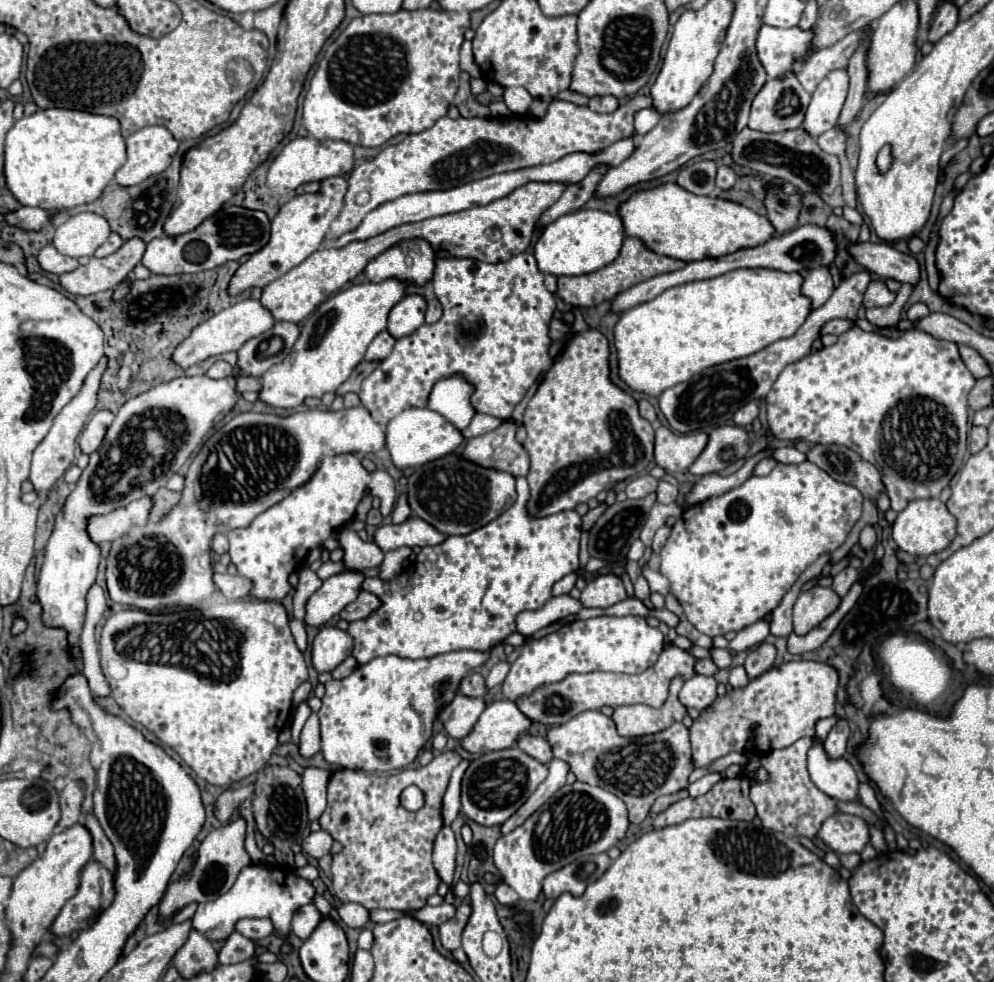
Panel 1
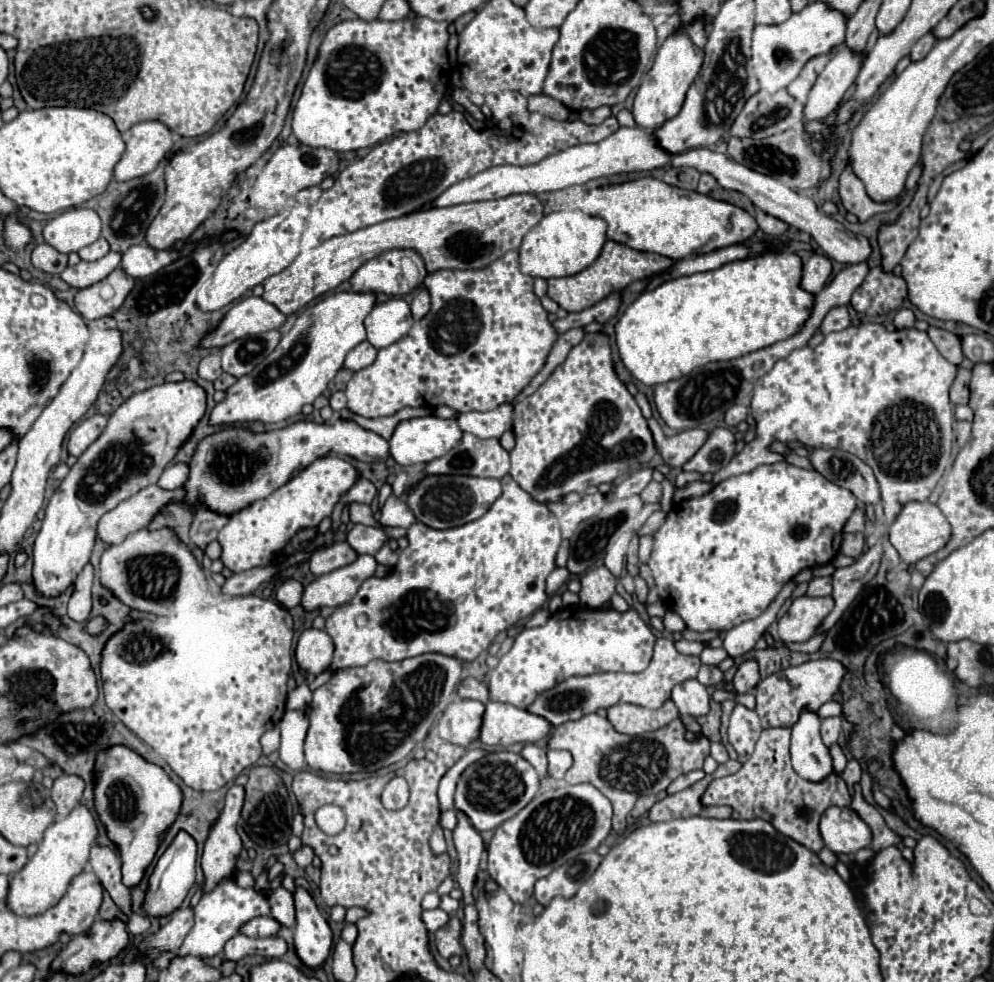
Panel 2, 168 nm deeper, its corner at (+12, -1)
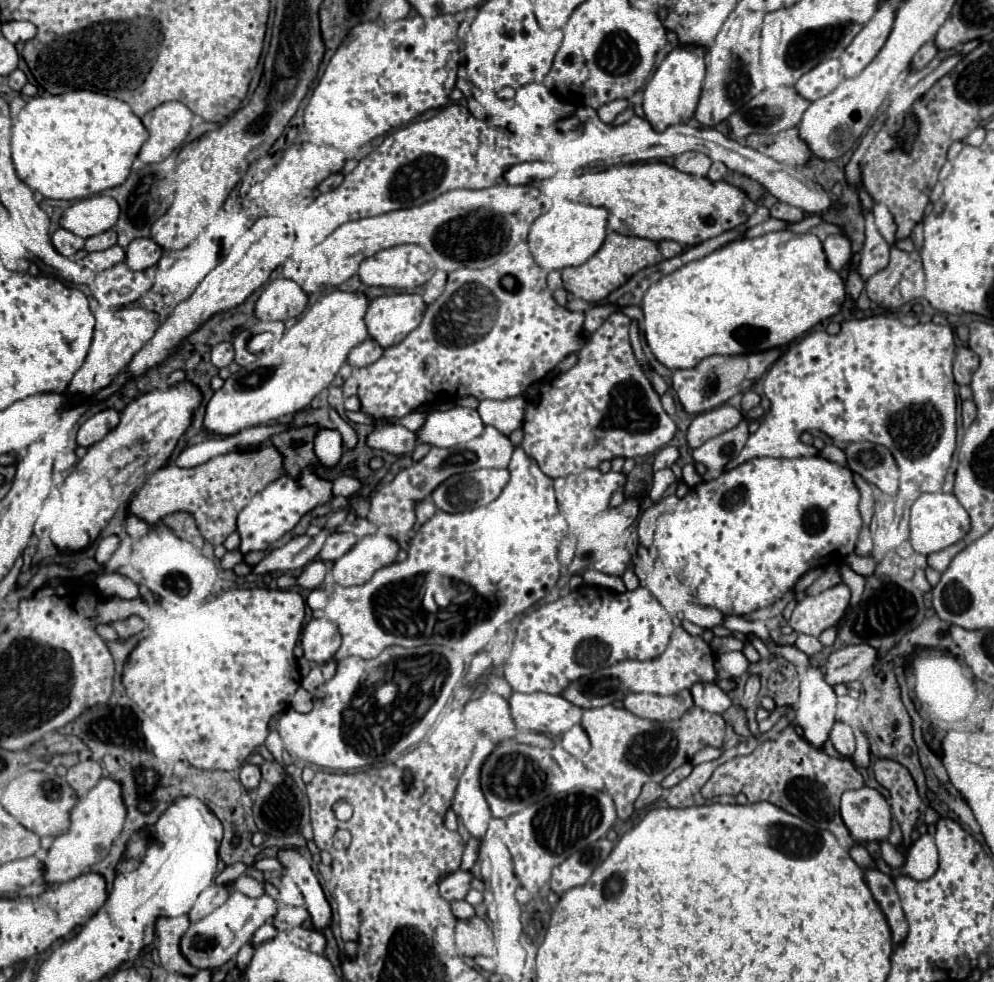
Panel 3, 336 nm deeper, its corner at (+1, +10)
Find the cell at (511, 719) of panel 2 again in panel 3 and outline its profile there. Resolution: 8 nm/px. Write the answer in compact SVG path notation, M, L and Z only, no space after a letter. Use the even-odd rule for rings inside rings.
M513 692L509 698L509 710L519 730L533 730L539 734L557 736L581 722L583 708L577 708L563 696L545 692L521 694Z

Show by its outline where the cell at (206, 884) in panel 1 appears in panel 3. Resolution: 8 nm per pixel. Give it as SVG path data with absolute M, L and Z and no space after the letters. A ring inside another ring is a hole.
M245 764L245 766L241 768L239 778L241 778L241 782L243 782L243 786L245 786L247 790L255 790L255 788L259 786L259 780L261 780L261 770L259 770L259 766L255 766L255 764Z

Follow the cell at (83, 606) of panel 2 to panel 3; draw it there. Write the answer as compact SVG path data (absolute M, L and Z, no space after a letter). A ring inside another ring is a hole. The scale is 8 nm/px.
M107 536L107 538L103 538L101 542L99 542L99 546L97 546L97 552L95 552L95 560L99 562L99 564L105 564L111 556L113 556L113 552L117 550L117 546L119 546L119 542L121 542L121 538L119 536Z

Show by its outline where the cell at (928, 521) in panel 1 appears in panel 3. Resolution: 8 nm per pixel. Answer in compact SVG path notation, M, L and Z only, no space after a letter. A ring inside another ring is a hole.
M937 492L937 494L921 494L915 504L911 506L911 546L919 554L933 554L939 552L955 542L959 542L971 528L969 514L959 504L959 500L953 494Z

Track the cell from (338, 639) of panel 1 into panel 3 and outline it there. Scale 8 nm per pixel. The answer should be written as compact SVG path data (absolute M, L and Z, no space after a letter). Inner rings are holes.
M319 618L319 620L311 620L301 634L301 648L303 648L303 656L309 662L329 662L333 660L335 652L341 646L341 634L337 630L337 626L327 620L327 618Z

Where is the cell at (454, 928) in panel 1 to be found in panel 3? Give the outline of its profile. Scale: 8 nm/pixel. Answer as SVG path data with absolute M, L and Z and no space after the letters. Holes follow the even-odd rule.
M479 916L457 922L455 942L457 942L457 950L469 958L495 956L491 928Z

